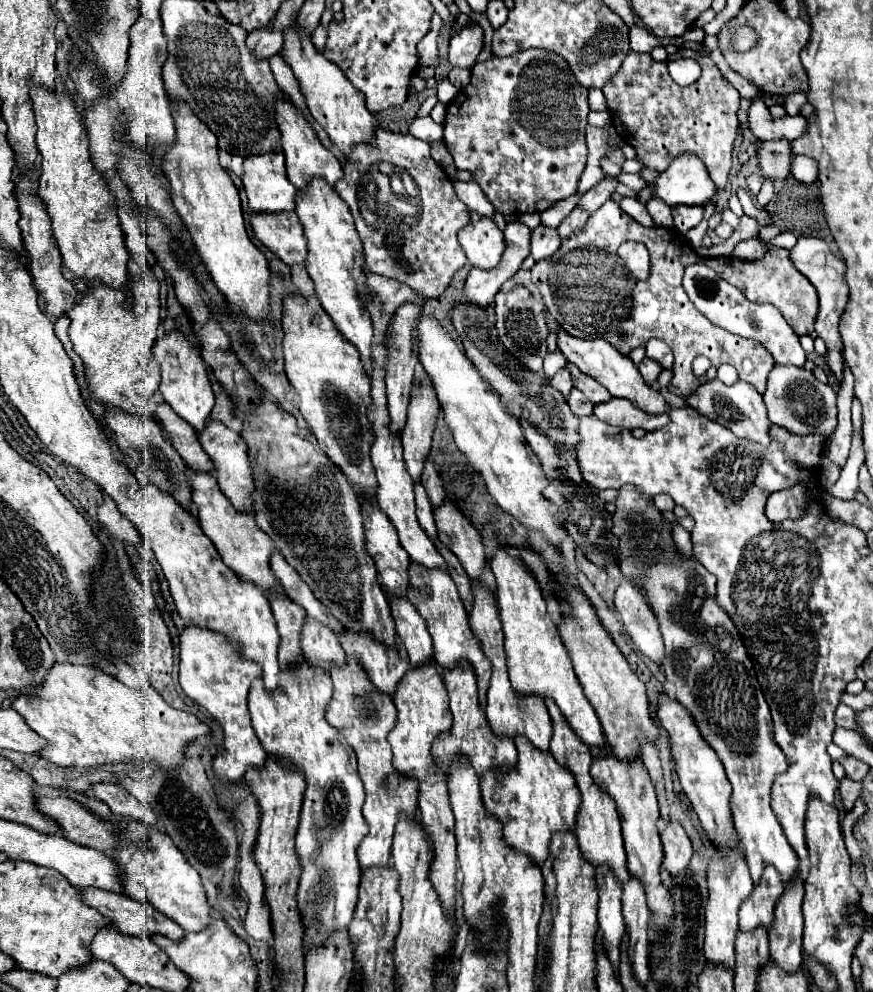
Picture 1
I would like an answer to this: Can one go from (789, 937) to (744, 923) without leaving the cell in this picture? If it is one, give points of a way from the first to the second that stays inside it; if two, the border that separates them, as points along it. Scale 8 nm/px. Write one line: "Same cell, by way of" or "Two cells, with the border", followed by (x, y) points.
Two cells, with the border (768, 931), (774, 925), (774, 909), (778, 899), (783, 895), (785, 882)

